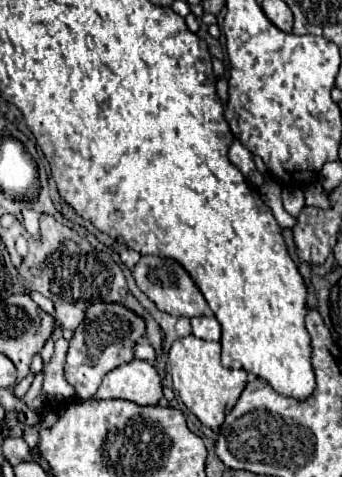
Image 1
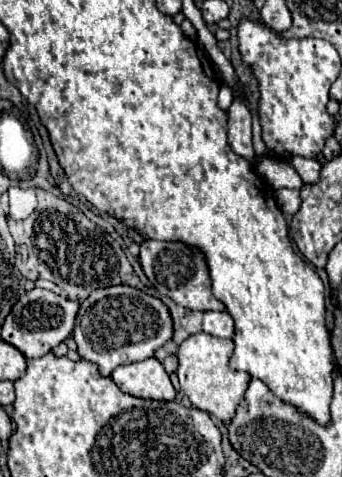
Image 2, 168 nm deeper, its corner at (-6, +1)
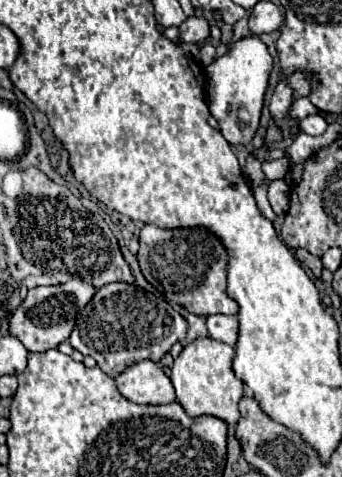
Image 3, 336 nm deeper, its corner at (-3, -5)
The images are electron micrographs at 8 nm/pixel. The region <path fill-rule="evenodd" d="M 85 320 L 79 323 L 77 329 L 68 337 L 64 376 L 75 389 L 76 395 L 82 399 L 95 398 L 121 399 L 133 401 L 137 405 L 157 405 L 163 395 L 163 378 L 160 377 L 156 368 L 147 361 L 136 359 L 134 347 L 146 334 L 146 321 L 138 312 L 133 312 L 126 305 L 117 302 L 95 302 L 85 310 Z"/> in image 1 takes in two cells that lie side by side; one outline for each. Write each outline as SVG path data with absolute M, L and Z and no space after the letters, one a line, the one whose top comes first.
M95 302L85 310L85 320L68 337L64 376L82 399L97 394L103 378L109 371L135 359L134 347L146 334L146 321L138 312L117 302Z
M133 359L109 371L95 398L133 401L137 405L157 405L163 395L163 378L147 361Z

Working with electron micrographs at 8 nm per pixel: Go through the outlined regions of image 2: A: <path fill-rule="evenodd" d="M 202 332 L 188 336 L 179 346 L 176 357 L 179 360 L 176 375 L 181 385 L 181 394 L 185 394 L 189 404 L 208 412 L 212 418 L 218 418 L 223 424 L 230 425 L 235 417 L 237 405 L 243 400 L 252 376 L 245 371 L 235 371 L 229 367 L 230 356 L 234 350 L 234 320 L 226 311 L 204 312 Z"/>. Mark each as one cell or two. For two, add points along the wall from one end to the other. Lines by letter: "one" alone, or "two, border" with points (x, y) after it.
A: two, border (202, 332), (217, 337), (231, 339)

